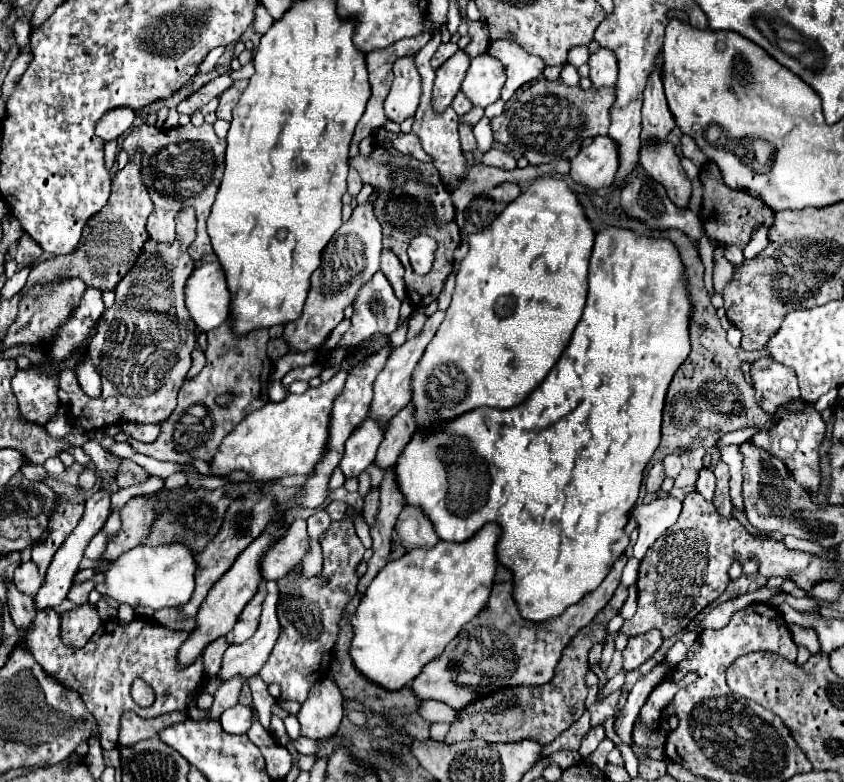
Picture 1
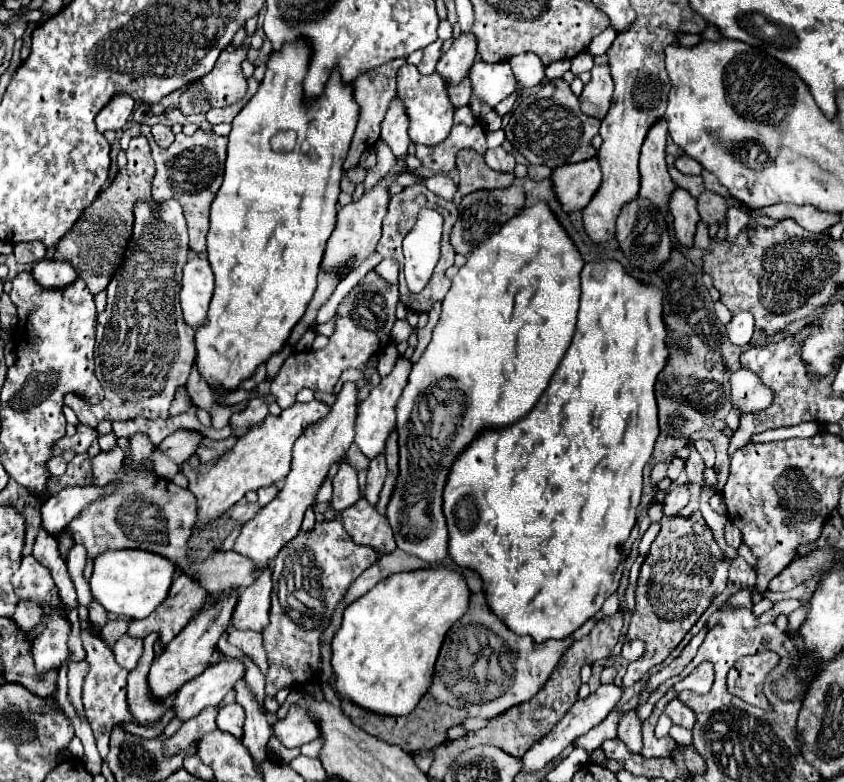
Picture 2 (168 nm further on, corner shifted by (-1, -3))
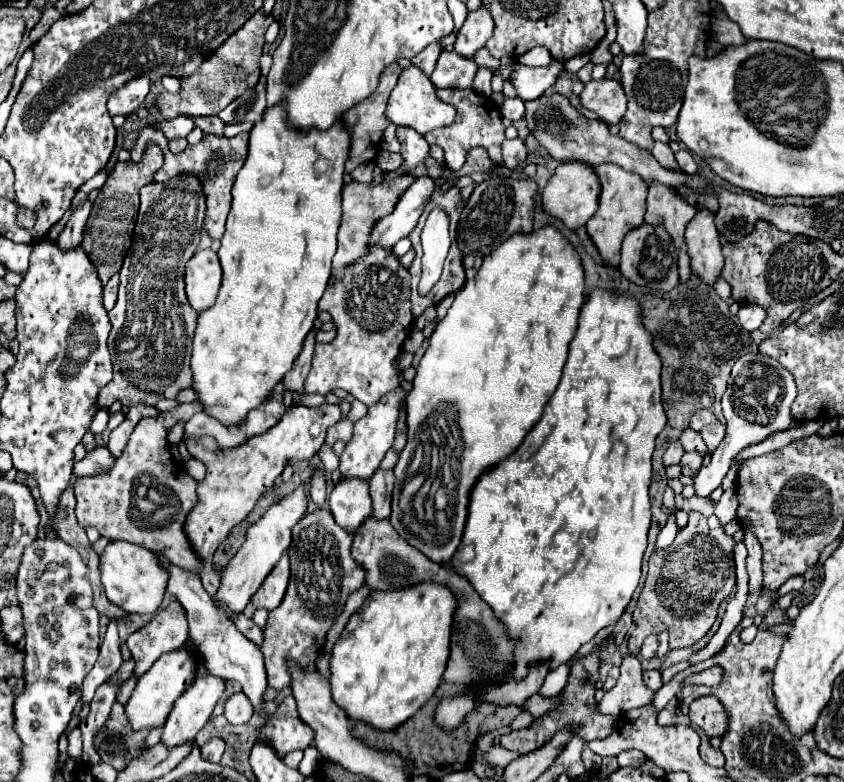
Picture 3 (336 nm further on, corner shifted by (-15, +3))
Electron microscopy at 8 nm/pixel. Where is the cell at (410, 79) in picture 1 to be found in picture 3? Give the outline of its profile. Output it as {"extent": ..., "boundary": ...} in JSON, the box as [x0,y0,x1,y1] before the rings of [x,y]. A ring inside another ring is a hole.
{"extent":[386,128,428,180],"boundary":[[[398,128],[398,140],[402,144],[402,158],[404,158],[404,166],[396,172],[390,172],[390,176],[386,176],[386,180],[392,180],[392,176],[400,176],[400,172],[412,172],[416,166],[420,166],[424,162],[424,158],[428,156],[428,142],[424,140],[422,134],[412,132],[412,128]]]}

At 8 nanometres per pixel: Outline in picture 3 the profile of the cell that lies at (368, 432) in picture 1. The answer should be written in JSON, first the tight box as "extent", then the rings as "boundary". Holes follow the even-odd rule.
{"extent":[328,480,372,534],"boundary":[[[360,480],[338,482],[328,502],[336,524],[340,524],[340,528],[344,528],[348,534],[356,534],[360,524],[372,514],[368,484],[360,484]]]}

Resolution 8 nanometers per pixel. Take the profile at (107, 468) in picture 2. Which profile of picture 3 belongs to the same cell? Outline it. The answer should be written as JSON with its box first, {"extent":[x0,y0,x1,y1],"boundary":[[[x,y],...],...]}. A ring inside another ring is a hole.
{"extent":[74,448,114,476],"boundary":[[[94,448],[92,452],[88,452],[80,462],[74,464],[74,476],[96,476],[100,472],[106,472],[108,468],[112,468],[114,460],[112,454],[108,452],[108,448]]]}

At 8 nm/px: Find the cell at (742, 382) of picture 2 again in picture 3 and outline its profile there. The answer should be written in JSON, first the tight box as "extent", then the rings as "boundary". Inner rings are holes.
{"extent":[694,354,800,498],"boundary":[[[746,354],[744,358],[740,358],[732,368],[728,388],[722,398],[722,414],[726,418],[726,436],[720,442],[720,446],[712,452],[710,462],[704,468],[700,468],[700,472],[696,474],[696,480],[694,480],[696,494],[702,498],[710,496],[710,492],[722,484],[734,458],[744,448],[766,440],[774,432],[798,428],[800,422],[796,422],[790,414],[790,404],[794,402],[794,398],[796,398],[794,378],[778,360],[764,354],[756,354],[756,356]],[[752,394],[760,394],[760,398],[756,402],[748,402]]]}

